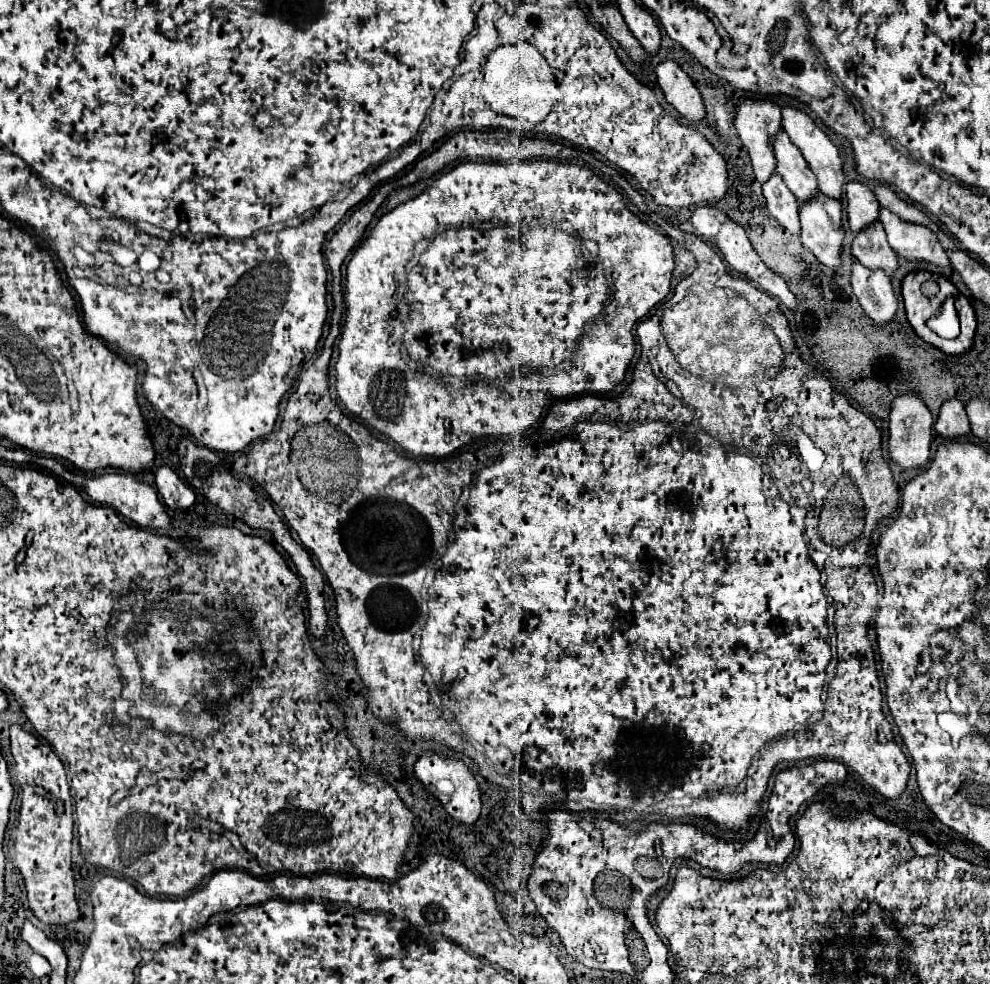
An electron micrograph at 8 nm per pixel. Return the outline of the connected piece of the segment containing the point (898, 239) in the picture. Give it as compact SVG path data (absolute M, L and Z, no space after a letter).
M881 209L879 221L883 223L889 245L899 257L907 261L927 261L937 267L949 267L947 253L931 229L915 223L905 223L887 209Z

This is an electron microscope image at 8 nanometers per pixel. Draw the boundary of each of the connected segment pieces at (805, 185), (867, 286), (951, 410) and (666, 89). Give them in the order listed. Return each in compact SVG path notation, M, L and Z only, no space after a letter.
M781 131L775 141L775 159L777 159L777 173L783 177L791 193L801 201L811 201L817 197L819 187L813 171L807 167L801 151L789 141L787 133Z
M853 259L851 285L865 315L877 327L885 327L893 323L895 311L897 311L897 297L893 293L891 279L885 271L879 271L879 269L871 271Z
M949 399L943 403L941 413L935 421L935 431L947 441L971 433L971 425L969 425L969 419L961 401Z
M661 61L655 67L655 75L665 101L675 107L685 119L699 121L707 115L699 89L675 61Z

